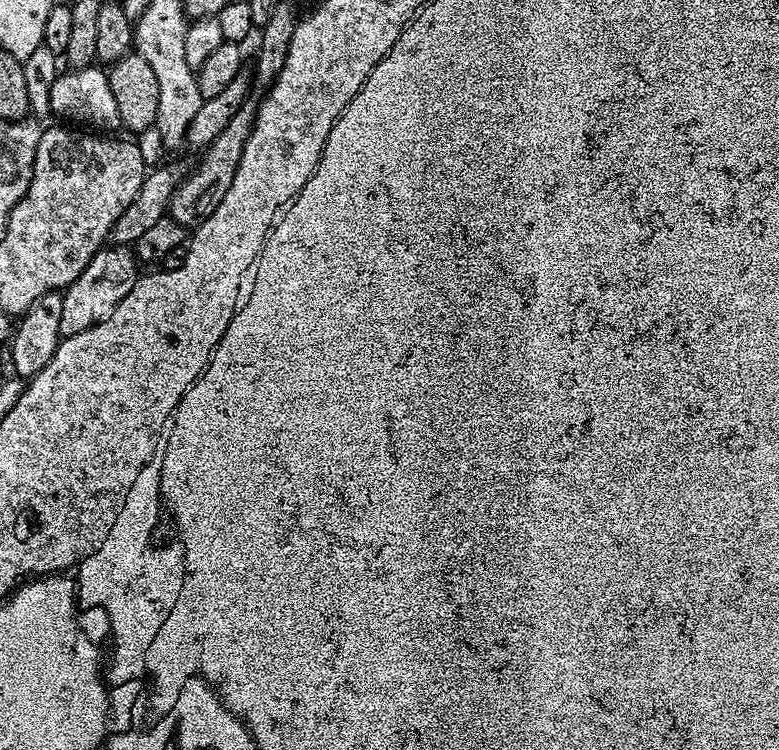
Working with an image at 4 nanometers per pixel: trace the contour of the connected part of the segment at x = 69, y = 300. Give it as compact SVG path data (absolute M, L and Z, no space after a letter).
M110 244L100 249L87 264L85 270L63 291L63 300L59 306L62 310L61 337L73 336L89 329L90 326L104 321L117 308L140 277L140 264L135 251L124 244Z

